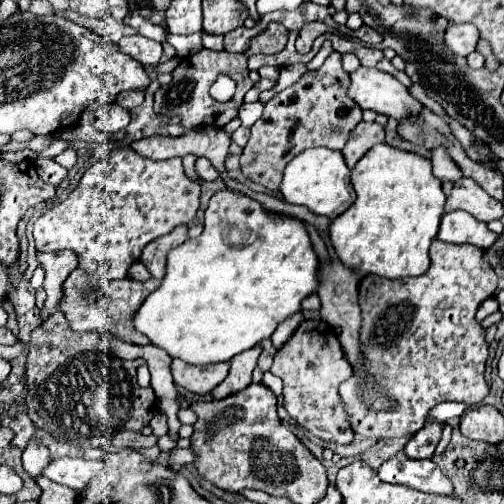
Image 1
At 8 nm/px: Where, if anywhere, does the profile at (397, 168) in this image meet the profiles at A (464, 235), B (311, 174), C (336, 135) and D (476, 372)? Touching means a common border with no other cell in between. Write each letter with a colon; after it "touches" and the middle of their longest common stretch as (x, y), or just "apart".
A: touches (439, 225)
B: touches (352, 202)
C: apart
D: touches (408, 276)

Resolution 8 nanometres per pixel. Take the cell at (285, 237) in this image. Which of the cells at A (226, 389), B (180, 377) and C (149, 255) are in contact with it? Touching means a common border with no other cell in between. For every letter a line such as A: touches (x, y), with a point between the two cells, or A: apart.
A: touches (242, 352)
B: touches (198, 366)
C: touches (167, 255)

